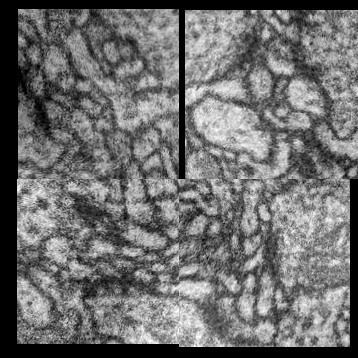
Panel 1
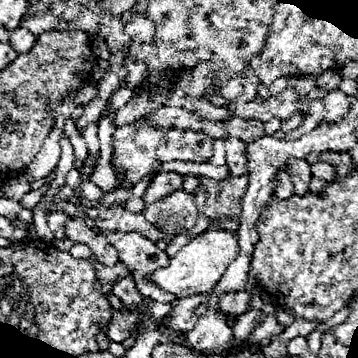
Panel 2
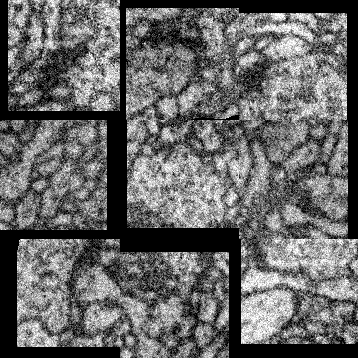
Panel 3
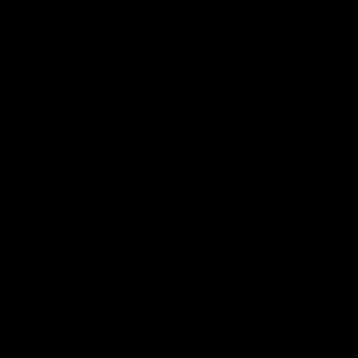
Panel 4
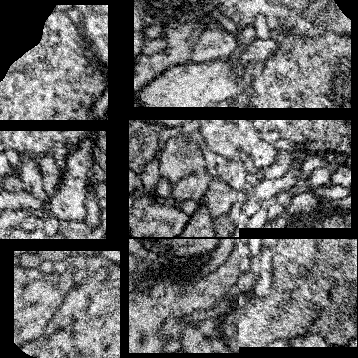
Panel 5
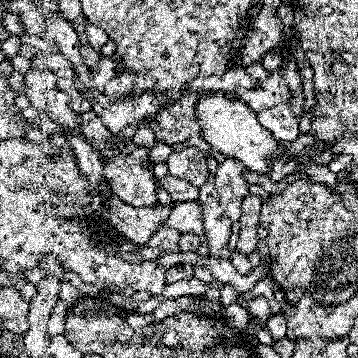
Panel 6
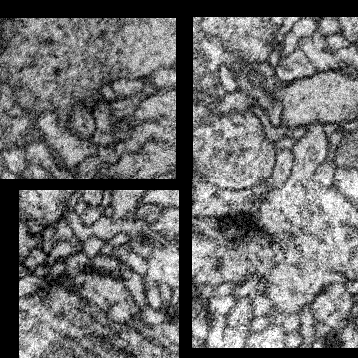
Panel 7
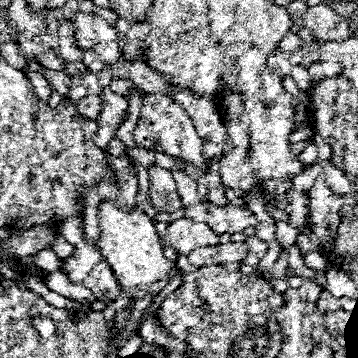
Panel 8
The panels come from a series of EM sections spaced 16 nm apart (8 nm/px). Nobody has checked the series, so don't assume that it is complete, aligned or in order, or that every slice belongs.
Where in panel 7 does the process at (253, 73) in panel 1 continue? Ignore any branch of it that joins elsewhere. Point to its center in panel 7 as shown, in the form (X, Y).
(335, 42)

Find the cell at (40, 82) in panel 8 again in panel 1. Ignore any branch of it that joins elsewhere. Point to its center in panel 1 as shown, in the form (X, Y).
(112, 54)

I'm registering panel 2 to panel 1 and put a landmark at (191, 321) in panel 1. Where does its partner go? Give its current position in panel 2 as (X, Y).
(13, 151)

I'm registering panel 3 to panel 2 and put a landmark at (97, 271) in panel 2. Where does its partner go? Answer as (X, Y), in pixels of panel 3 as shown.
(219, 173)

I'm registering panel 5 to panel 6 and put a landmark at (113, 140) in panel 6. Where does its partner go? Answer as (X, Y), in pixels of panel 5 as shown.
(91, 224)

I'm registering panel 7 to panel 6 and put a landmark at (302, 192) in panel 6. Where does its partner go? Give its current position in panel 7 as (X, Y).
(247, 127)

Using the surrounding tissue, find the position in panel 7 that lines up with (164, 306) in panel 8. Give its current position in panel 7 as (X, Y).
(253, 118)

